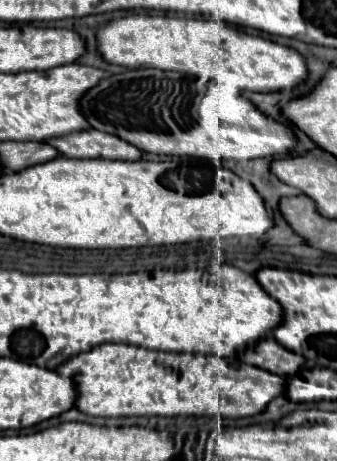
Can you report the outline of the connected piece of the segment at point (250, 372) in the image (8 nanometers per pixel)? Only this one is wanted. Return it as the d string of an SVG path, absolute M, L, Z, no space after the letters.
M99 344L55 368L73 378L77 410L89 416L225 416L243 418L265 410L285 390L285 378L215 354L153 352L129 344Z

